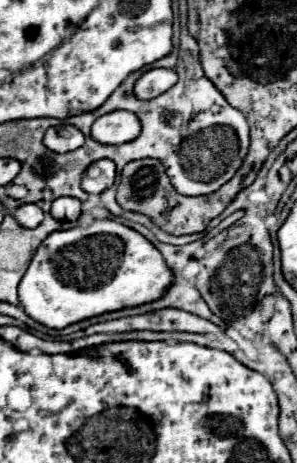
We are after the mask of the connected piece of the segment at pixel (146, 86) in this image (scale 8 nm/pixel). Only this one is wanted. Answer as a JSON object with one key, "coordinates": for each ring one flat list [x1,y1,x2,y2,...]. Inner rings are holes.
{"coordinates":[[154,68,144,72,138,82,134,84,134,94,138,100,152,100,166,92,170,86,178,82,178,74,174,70,166,68]]}

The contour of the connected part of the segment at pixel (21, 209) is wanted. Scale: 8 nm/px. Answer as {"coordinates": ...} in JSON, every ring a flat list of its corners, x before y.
{"coordinates":[[22,204,12,214,24,228,36,228,44,218,44,212,36,204]]}

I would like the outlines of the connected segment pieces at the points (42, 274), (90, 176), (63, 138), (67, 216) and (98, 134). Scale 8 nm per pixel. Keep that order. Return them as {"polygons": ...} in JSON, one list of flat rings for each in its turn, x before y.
{"polygons":[[[94,220,88,228,56,230,46,236,18,286,18,298,30,318,60,330,104,312,152,302,170,284,172,270,142,234,116,220]],[[98,160,90,164,82,176,82,188,88,194,102,194,106,188,114,184,114,162,112,160]],[[70,124,48,128,44,134,44,146,52,152,72,152,84,144,84,134]],[[64,196,64,198,56,198,52,202,52,210,50,214,56,218,56,220,78,220,78,216,82,214,82,202,78,202,78,198,70,198,70,196]],[[116,110,100,116,92,124,92,138,100,144,124,144,140,134,140,122,136,114,128,110]]]}

